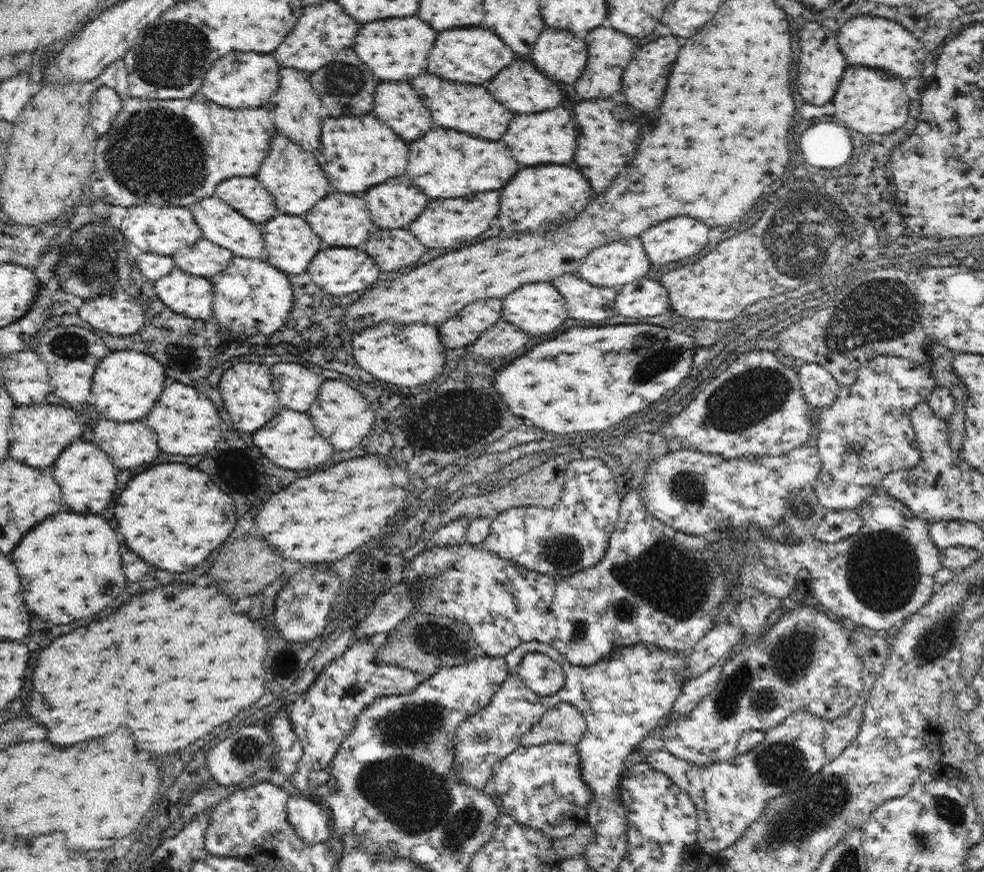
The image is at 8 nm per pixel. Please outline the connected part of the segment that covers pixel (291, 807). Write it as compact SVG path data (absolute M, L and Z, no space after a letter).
M291 790L286 812L296 836L306 844L318 844L331 837L328 833L328 816L312 798Z

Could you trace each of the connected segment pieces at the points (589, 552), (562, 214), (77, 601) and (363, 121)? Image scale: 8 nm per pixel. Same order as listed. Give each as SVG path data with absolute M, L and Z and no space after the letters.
M598 458L574 460L568 466L565 490L553 507L517 506L499 512L491 519L488 538L482 547L498 554L501 558L512 560L518 566L528 570L536 570L550 577L568 576L587 569L602 562L608 550L609 538L615 529L619 517L622 494L617 490L617 481L614 472Z
M540 164L520 170L500 192L498 218L504 230L512 232L534 232L542 224L576 218L582 208L590 202L590 184L574 168L562 164Z
M60 512L60 514L54 514L46 520L42 520L38 526L34 526L34 530L30 530L22 540L20 544L16 546L16 550L12 552L12 558L14 558L14 564L18 568L18 576L20 576L20 582L22 582L22 594L24 594L24 600L28 602L28 608L32 608L42 620L46 622L52 622L52 624L68 624L68 622L74 622L74 620L80 620L80 618L70 618L72 614L78 614L78 616L86 616L90 614L90 618L98 612L102 612L104 608L108 608L126 588L124 584L124 572L122 572L122 566L120 566L120 542L116 538L116 532L108 526L108 522L102 518L102 516L90 516L90 514L76 514L76 512Z
M374 116L328 118L322 128L322 156L318 158L328 182L340 192L364 192L394 178L408 164L408 146Z

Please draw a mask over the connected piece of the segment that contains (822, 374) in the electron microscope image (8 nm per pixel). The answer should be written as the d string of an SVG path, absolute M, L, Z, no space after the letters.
M800 363L797 369L805 400L816 407L830 406L837 397L839 384L818 363Z

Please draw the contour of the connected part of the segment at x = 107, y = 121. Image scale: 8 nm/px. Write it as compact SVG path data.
M101 85L96 90L96 98L92 98L90 120L98 136L104 136L114 126L122 108L122 102L123 98L113 88Z

